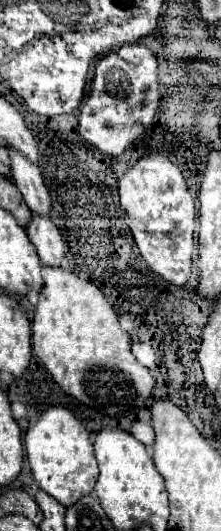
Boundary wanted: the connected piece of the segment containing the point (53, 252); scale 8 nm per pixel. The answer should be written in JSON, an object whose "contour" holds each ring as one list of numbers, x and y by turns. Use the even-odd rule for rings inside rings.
{"contour":[[33,214,33,220,27,228,27,236,33,242,43,266,61,266,61,260,65,256,65,242,51,218,41,218]]}

